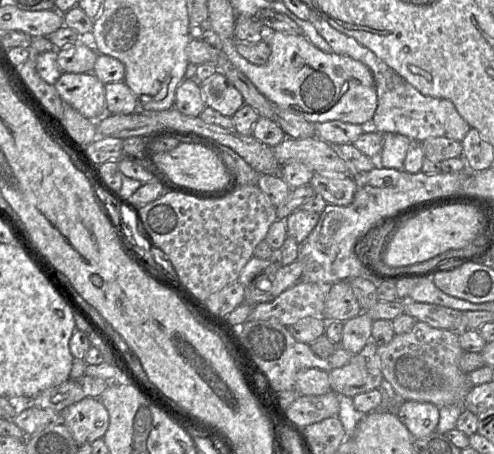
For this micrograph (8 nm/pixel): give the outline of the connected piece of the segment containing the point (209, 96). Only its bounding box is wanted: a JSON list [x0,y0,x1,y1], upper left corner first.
[199,71,244,117]

